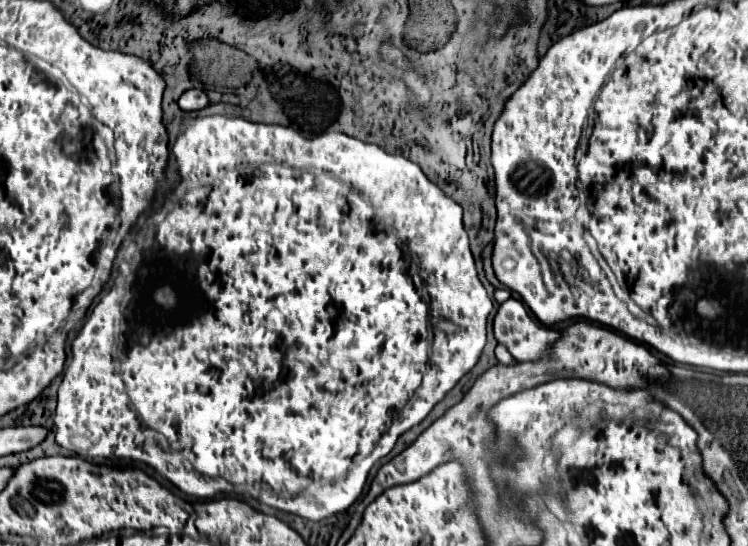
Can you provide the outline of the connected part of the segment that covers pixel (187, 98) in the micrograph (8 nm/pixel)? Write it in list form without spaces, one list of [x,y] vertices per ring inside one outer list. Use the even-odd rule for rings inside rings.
[[[192,88],[192,90],[186,90],[186,92],[180,96],[178,104],[180,104],[182,110],[192,112],[192,110],[204,108],[204,106],[208,104],[208,98],[206,98],[206,94],[204,94],[202,90],[194,90],[194,88]]]

